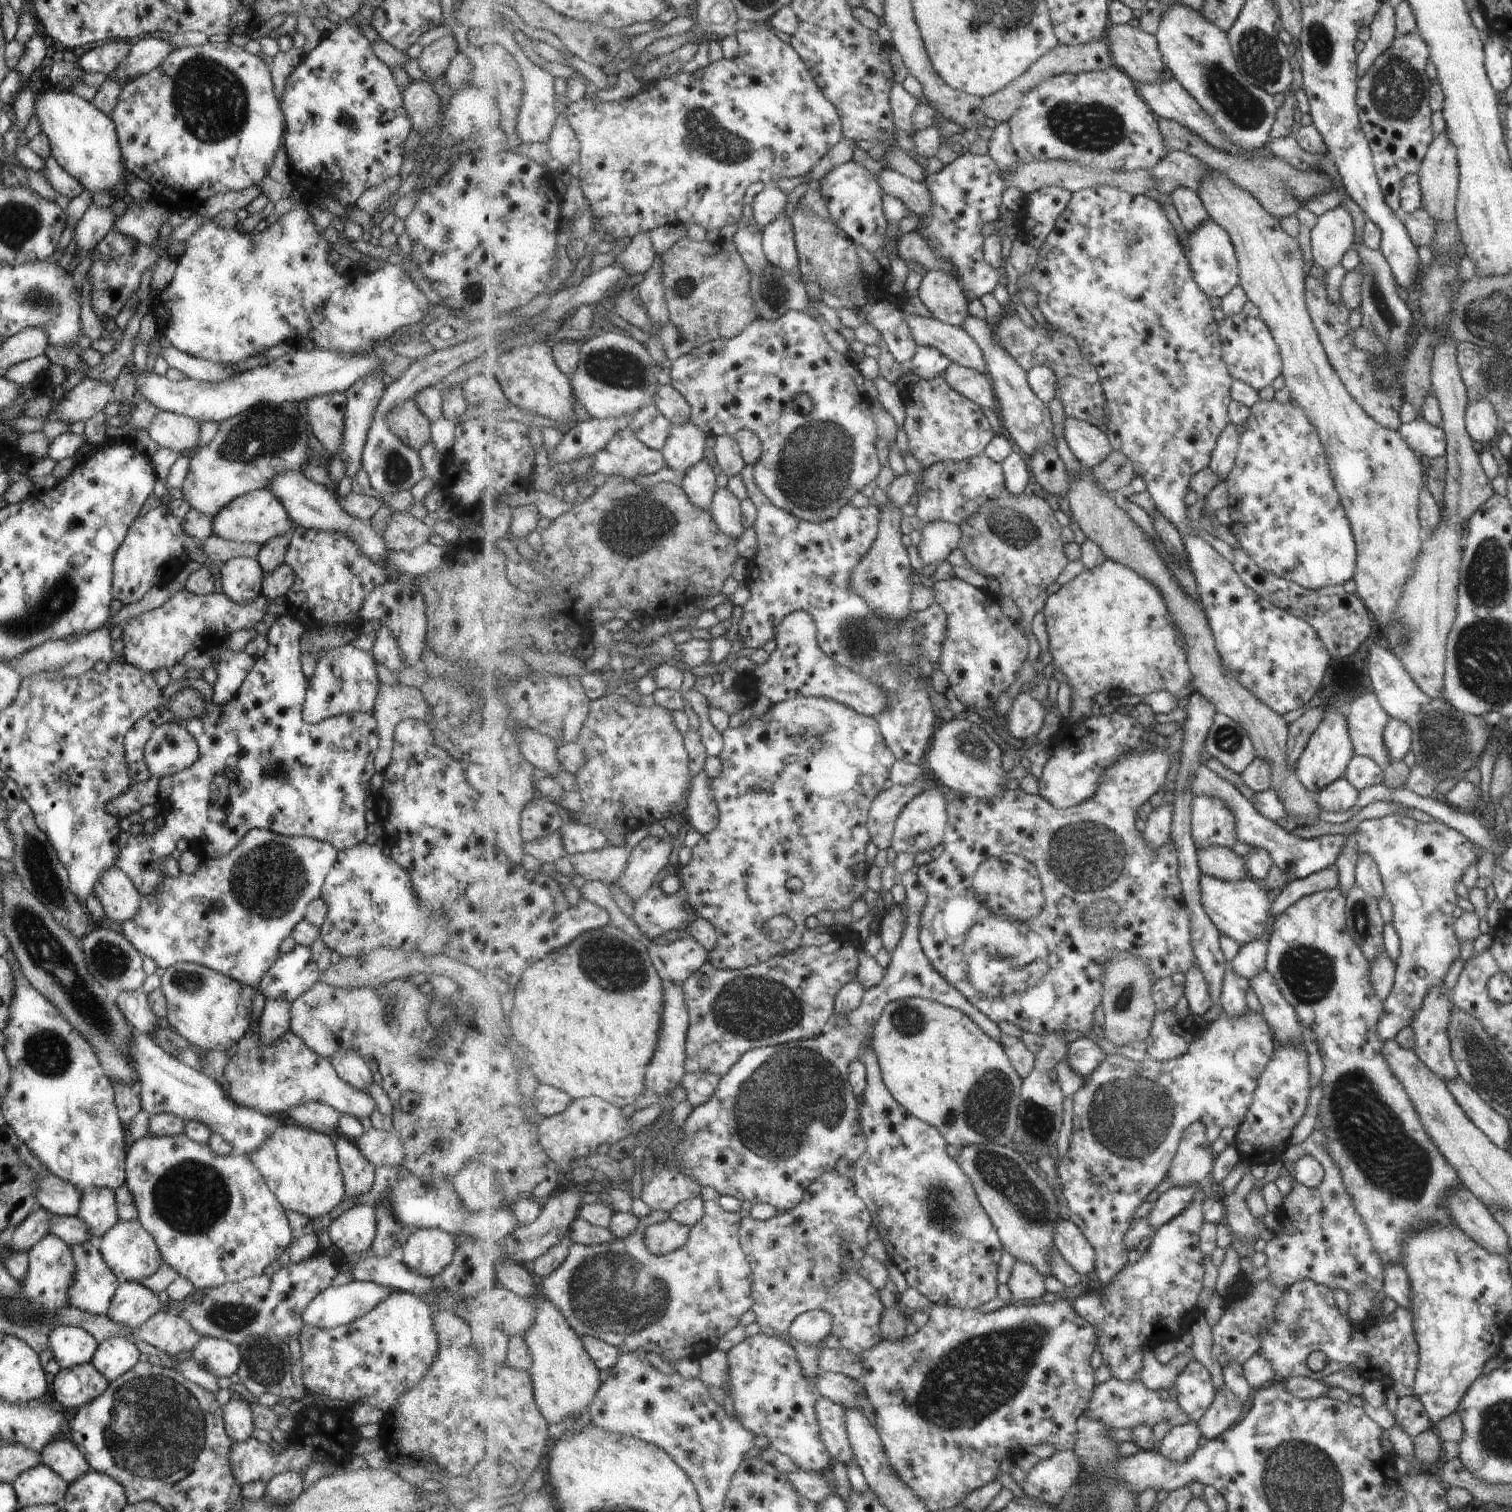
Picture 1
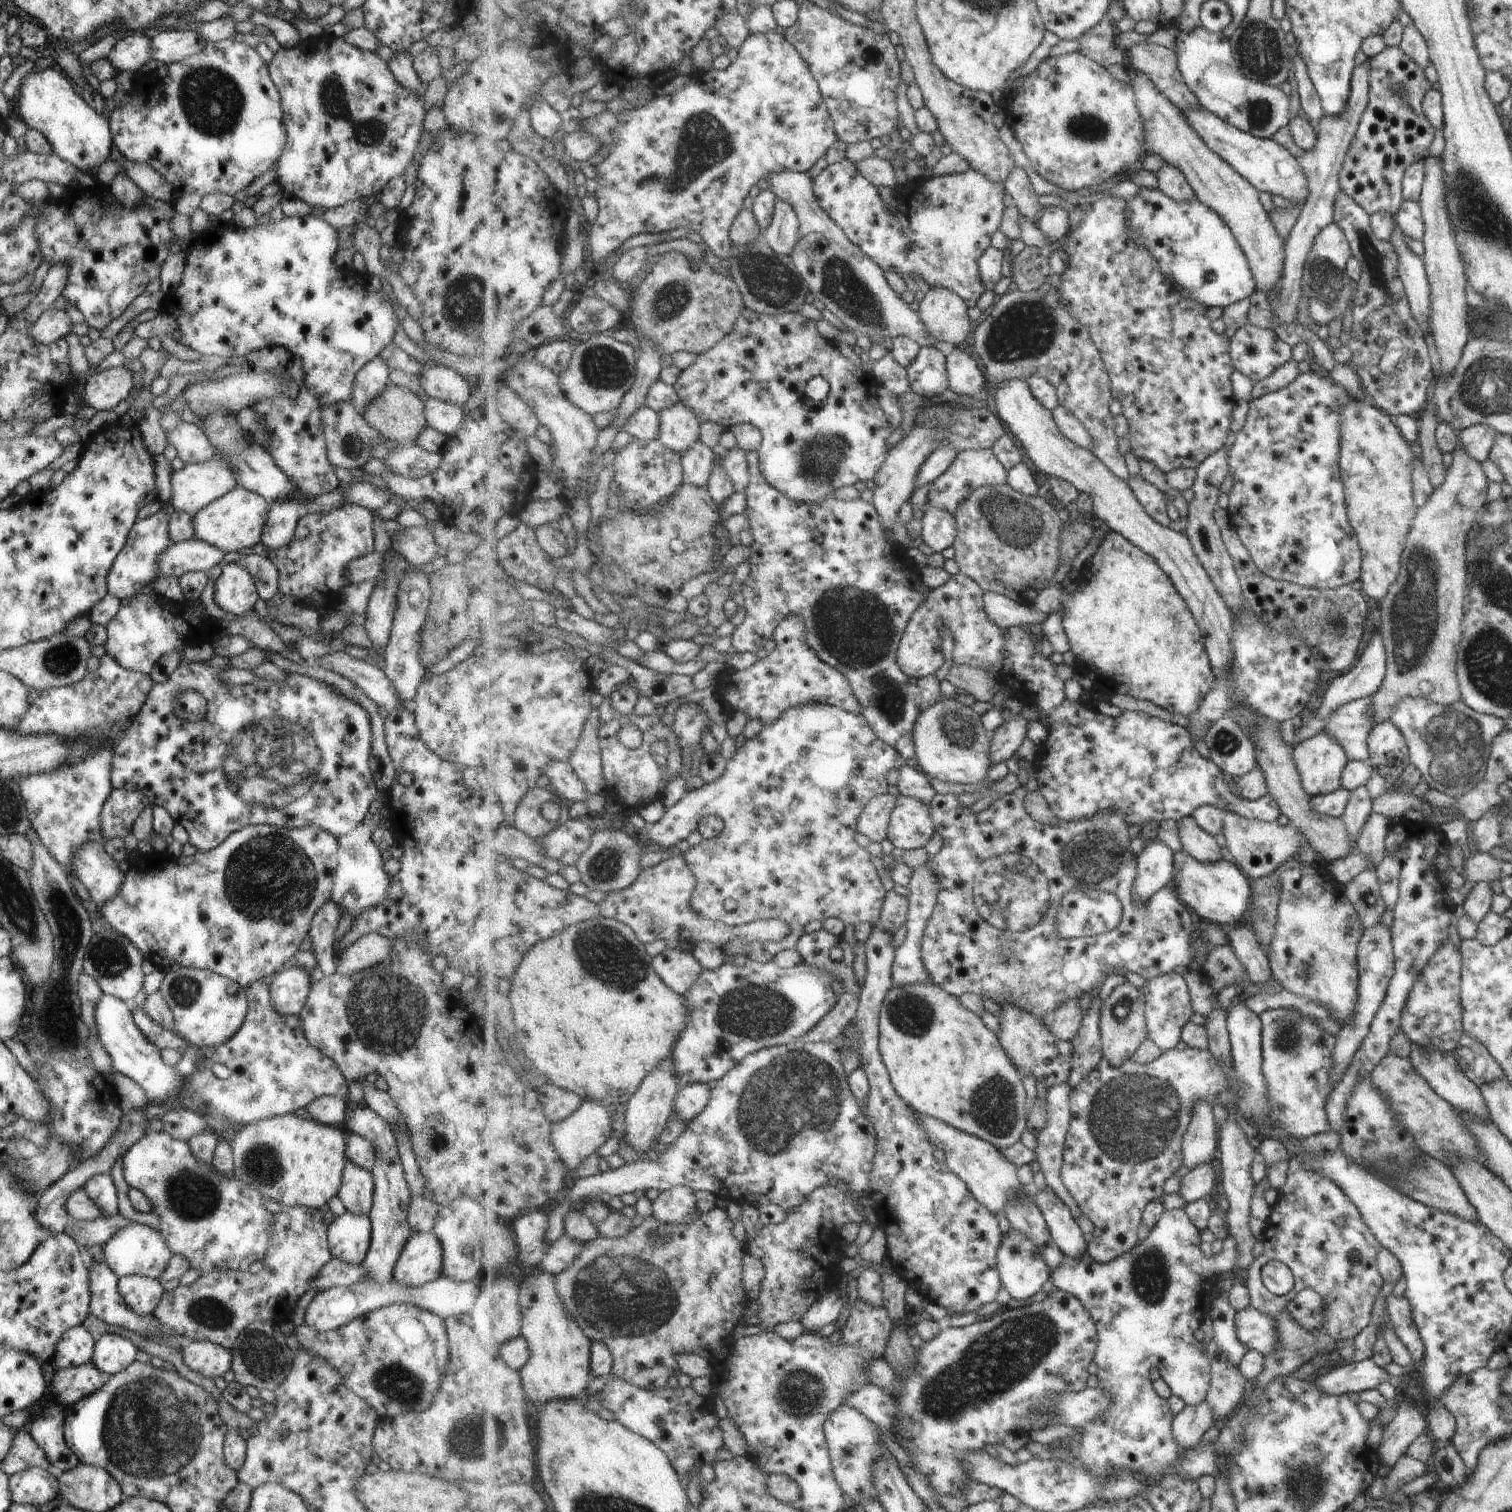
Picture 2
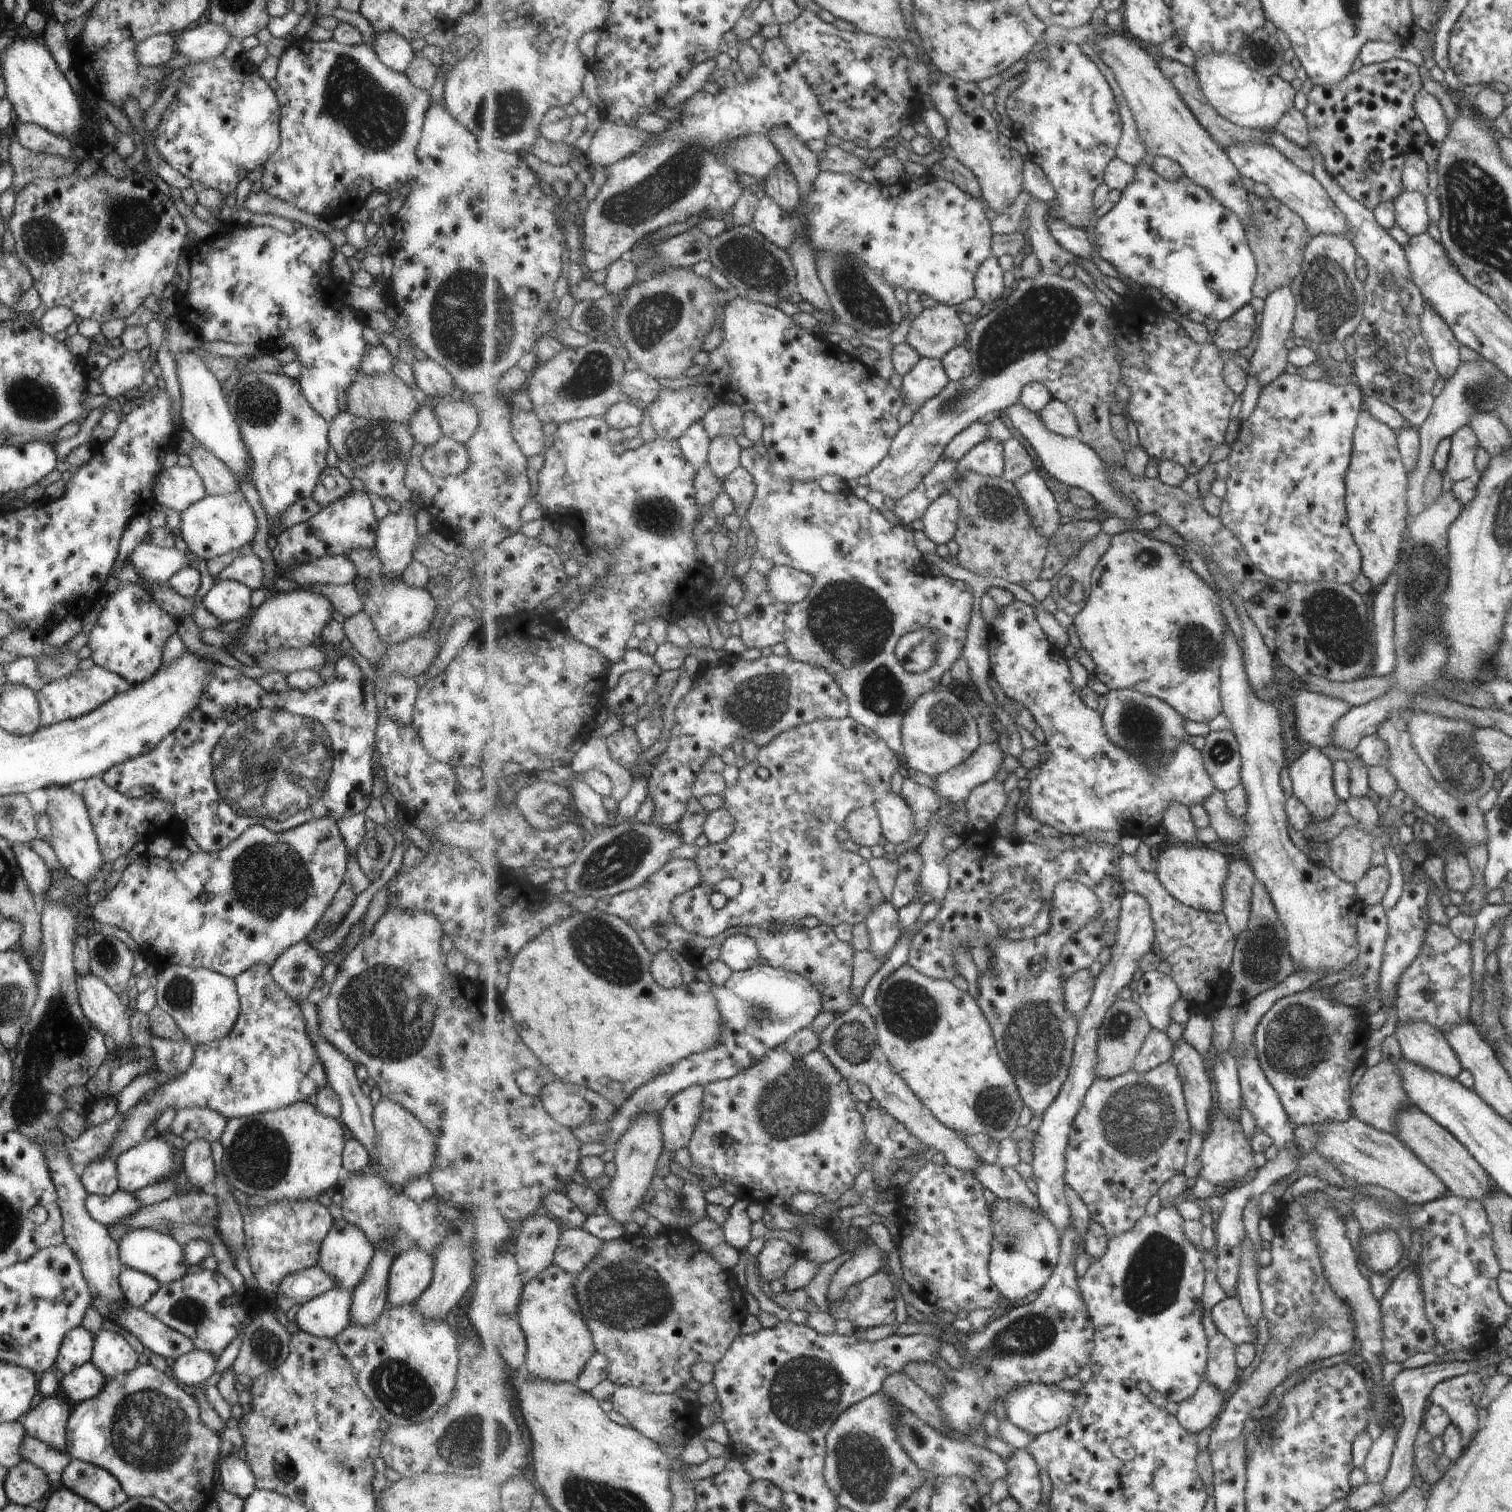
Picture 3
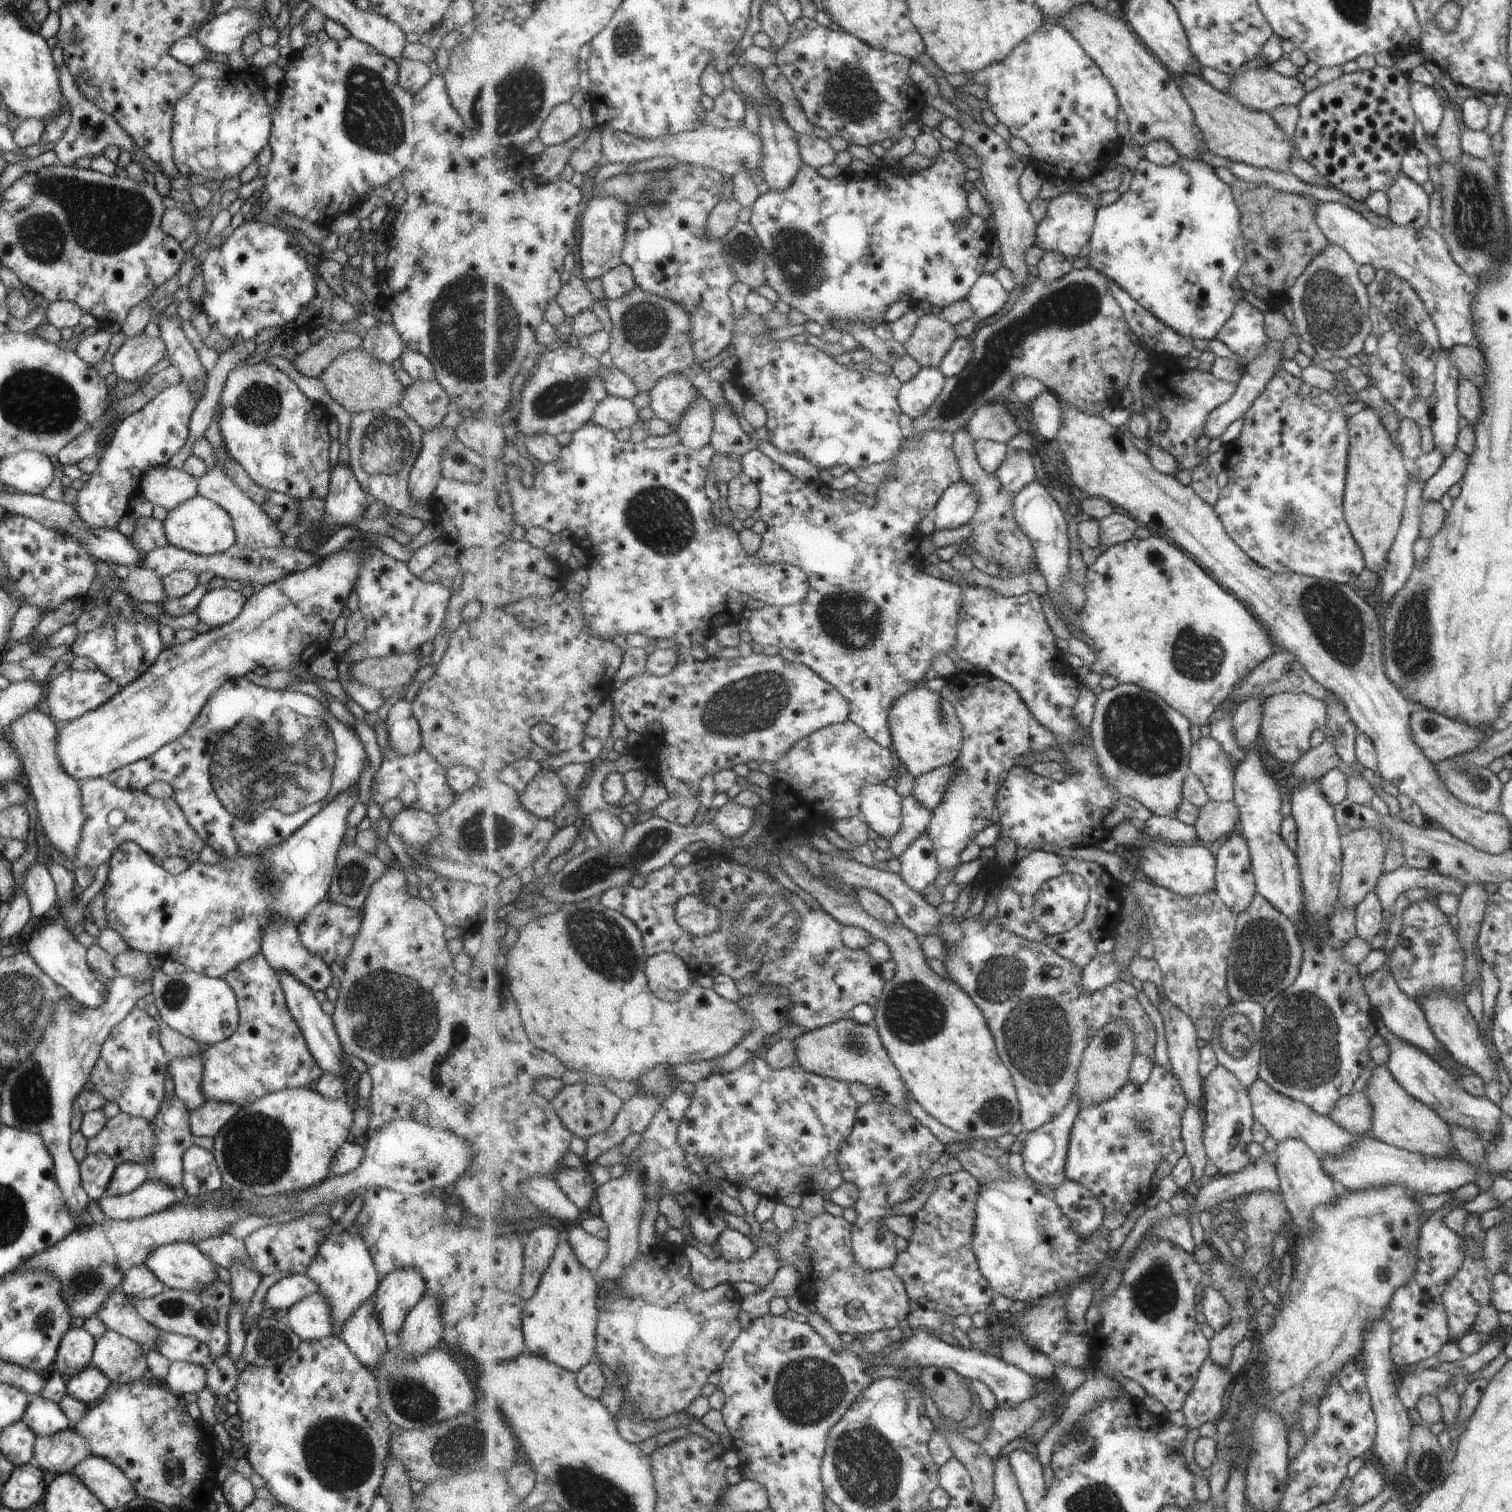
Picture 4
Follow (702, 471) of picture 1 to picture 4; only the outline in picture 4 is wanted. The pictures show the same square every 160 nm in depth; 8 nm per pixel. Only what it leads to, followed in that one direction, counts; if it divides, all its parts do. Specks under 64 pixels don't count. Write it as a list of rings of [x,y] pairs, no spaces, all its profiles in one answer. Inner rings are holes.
[[[699,395],[686,408],[677,426],[678,436],[690,449],[701,450],[711,444],[714,431],[714,406],[710,400]]]

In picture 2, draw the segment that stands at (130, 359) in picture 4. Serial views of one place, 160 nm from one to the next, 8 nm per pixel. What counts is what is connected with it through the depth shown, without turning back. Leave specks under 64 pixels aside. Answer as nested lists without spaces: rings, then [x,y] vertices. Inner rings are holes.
[[[109,368],[95,372],[82,390],[84,406],[95,411],[107,411],[116,407],[135,384],[137,377],[130,370]]]

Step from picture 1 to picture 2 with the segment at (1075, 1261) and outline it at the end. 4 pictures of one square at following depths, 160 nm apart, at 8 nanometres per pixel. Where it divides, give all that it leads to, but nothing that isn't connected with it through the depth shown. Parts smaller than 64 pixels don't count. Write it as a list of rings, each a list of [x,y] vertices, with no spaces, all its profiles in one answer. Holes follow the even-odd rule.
[[[1050,1187],[1038,1190],[1035,1200],[1061,1251],[1075,1260],[1087,1256],[1089,1243],[1083,1238],[1083,1230],[1079,1228],[1063,1200]]]

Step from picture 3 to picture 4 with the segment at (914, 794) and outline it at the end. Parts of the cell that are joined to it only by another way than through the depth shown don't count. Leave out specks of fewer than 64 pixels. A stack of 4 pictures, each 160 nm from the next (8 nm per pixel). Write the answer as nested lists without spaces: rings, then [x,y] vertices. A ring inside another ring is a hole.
[[[909,796],[903,799],[903,830],[895,835],[893,839],[889,840],[889,849],[892,854],[897,857],[891,859],[890,864],[896,864],[897,860],[901,858],[914,840],[920,834],[928,830],[933,811],[922,807],[915,799]]]

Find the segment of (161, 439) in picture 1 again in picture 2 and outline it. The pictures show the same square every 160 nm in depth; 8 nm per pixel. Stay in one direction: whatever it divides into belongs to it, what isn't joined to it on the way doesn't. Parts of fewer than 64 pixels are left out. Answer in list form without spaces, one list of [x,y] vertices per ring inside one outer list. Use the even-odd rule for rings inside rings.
[[[181,420],[164,437],[164,444],[169,444],[176,451],[176,457],[184,464],[201,464],[203,460],[209,460],[213,456],[214,449],[209,438],[195,424]]]

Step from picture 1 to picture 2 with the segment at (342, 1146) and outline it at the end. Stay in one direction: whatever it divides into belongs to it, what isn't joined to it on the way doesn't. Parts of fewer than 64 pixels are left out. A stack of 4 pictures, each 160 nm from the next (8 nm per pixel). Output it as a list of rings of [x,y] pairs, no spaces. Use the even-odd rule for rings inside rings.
[[[348,1159],[343,1166],[337,1198],[345,1207],[345,1211],[368,1215],[374,1190],[372,1175]]]

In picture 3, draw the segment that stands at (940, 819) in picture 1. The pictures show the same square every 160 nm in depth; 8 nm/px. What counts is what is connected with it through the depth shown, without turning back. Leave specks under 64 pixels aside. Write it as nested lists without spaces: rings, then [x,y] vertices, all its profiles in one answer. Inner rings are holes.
[[[887,792],[874,807],[882,820],[882,834],[889,842],[903,844],[915,834],[913,809],[900,793]]]

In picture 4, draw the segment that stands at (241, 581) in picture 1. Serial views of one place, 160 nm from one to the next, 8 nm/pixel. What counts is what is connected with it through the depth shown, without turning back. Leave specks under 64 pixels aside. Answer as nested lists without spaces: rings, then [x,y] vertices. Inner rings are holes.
[[[215,588],[203,593],[194,608],[195,614],[198,620],[209,628],[220,627],[231,622],[239,614],[245,599],[239,591]]]

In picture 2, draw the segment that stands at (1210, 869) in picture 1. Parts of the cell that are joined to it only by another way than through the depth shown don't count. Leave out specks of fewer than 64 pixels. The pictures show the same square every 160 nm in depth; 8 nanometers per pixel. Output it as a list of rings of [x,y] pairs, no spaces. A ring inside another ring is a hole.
[[[1192,817],[1183,818],[1177,824],[1183,851],[1195,860],[1203,864],[1217,864],[1229,858],[1227,851],[1219,846],[1214,836],[1201,830]]]

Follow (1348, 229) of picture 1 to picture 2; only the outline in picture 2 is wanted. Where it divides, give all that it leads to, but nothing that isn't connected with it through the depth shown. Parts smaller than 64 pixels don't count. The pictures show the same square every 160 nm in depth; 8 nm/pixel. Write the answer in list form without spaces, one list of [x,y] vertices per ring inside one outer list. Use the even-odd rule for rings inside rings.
[[[1335,222],[1321,228],[1321,231],[1313,238],[1300,284],[1300,294],[1307,298],[1307,316],[1313,321],[1315,330],[1323,333],[1327,324],[1347,312],[1347,300],[1350,292],[1347,284],[1350,279],[1345,274],[1345,264],[1351,257],[1350,250],[1343,232],[1339,230]]]

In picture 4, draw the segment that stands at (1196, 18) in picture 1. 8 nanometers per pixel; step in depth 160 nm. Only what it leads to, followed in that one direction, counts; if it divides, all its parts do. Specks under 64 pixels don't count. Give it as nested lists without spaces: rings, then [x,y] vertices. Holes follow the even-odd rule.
[[[1254,68],[1245,75],[1235,72],[1233,74],[1232,87],[1227,90],[1227,93],[1234,99],[1240,100],[1244,106],[1248,106],[1250,109],[1265,111],[1267,113],[1273,112],[1275,107],[1283,105],[1297,106],[1302,102],[1303,95],[1306,94],[1303,91],[1303,85],[1295,77],[1281,76],[1272,68],[1264,74],[1261,74],[1259,70],[1255,70]]]

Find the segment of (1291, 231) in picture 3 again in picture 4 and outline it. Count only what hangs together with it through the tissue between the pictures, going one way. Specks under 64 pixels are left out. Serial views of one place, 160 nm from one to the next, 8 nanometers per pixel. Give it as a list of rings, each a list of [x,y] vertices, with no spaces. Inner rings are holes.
[[[1236,178],[1230,187],[1242,212],[1242,231],[1249,243],[1239,283],[1246,293],[1257,295],[1271,308],[1283,308],[1295,279],[1329,244],[1314,221],[1316,202],[1319,201],[1308,194],[1284,193],[1265,184],[1256,185]]]

